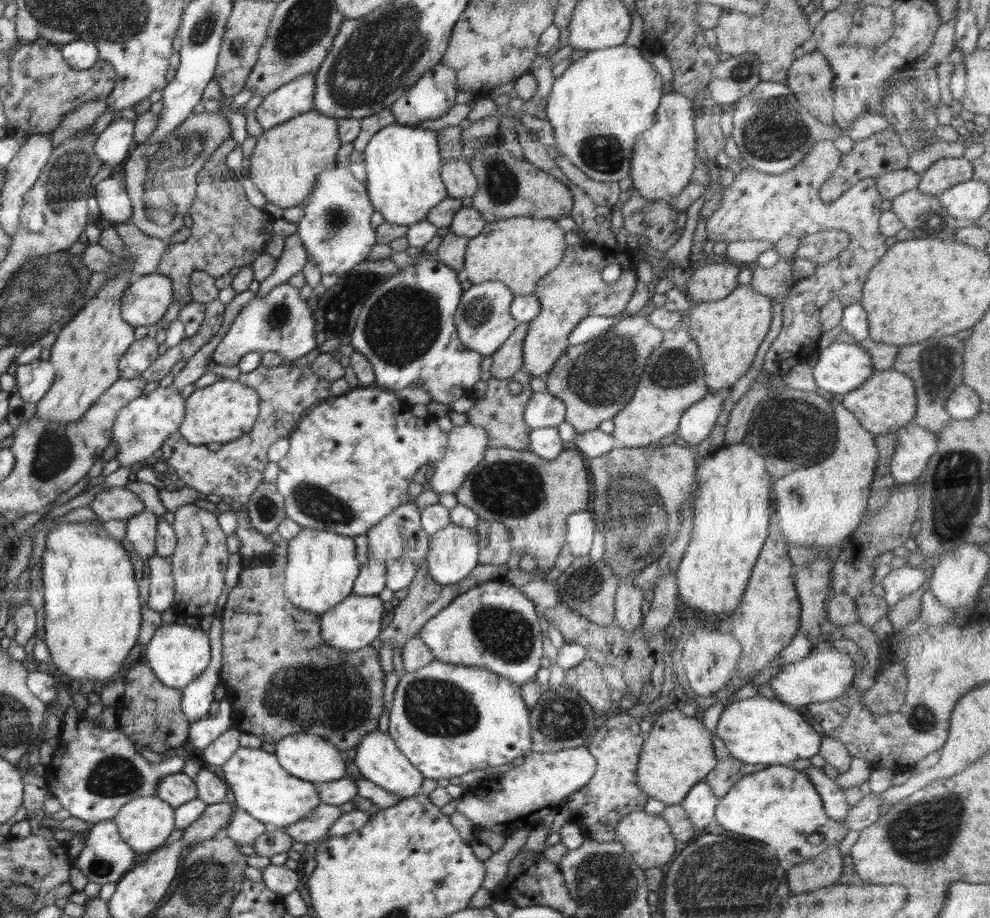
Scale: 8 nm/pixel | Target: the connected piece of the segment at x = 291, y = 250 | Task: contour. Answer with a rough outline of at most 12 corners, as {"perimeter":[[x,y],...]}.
{"perimeter":[[298,233],[285,238],[274,272],[259,284],[263,297],[302,271],[307,250]]}

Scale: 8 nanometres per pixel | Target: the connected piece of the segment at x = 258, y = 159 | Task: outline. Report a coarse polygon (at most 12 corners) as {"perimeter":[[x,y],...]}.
{"perimeter":[[313,108],[257,137],[247,176],[298,206],[336,166],[337,119]]}

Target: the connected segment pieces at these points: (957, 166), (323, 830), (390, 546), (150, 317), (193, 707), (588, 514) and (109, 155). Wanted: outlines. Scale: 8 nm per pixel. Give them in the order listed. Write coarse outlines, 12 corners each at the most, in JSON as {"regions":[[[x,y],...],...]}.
{"regions":[[[942,158],[921,174],[917,188],[939,196],[972,179],[973,161]],[[322,803],[282,830],[300,843],[323,841],[341,814]],[[412,500],[366,536],[369,558],[426,561],[430,535]],[[156,272],[130,282],[122,316],[156,325],[173,302],[172,280]],[[221,615],[209,632],[206,670],[181,689],[181,709],[196,722],[209,716],[222,660]],[[590,510],[566,519],[565,544],[575,558],[587,555],[595,524]],[[114,119],[97,137],[105,166],[124,161],[134,146],[135,122]]]}

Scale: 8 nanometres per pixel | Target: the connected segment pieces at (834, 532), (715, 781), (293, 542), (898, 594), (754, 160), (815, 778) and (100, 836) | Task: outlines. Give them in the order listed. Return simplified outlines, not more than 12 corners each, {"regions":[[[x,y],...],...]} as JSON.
{"regions":[[[844,405],[837,443],[772,481],[788,544],[836,546],[867,512],[878,449]],[[715,734],[717,765],[704,780],[720,799],[746,774]],[[302,527],[288,541],[288,601],[318,615],[352,594],[353,537]],[[924,567],[892,569],[884,579],[884,600],[892,607],[924,581]],[[760,81],[734,106],[749,167],[794,168],[841,135],[786,84]],[[821,768],[803,771],[821,796],[825,814],[838,821],[851,806],[843,789]],[[111,819],[94,824],[73,865],[98,889],[135,853]]]}

